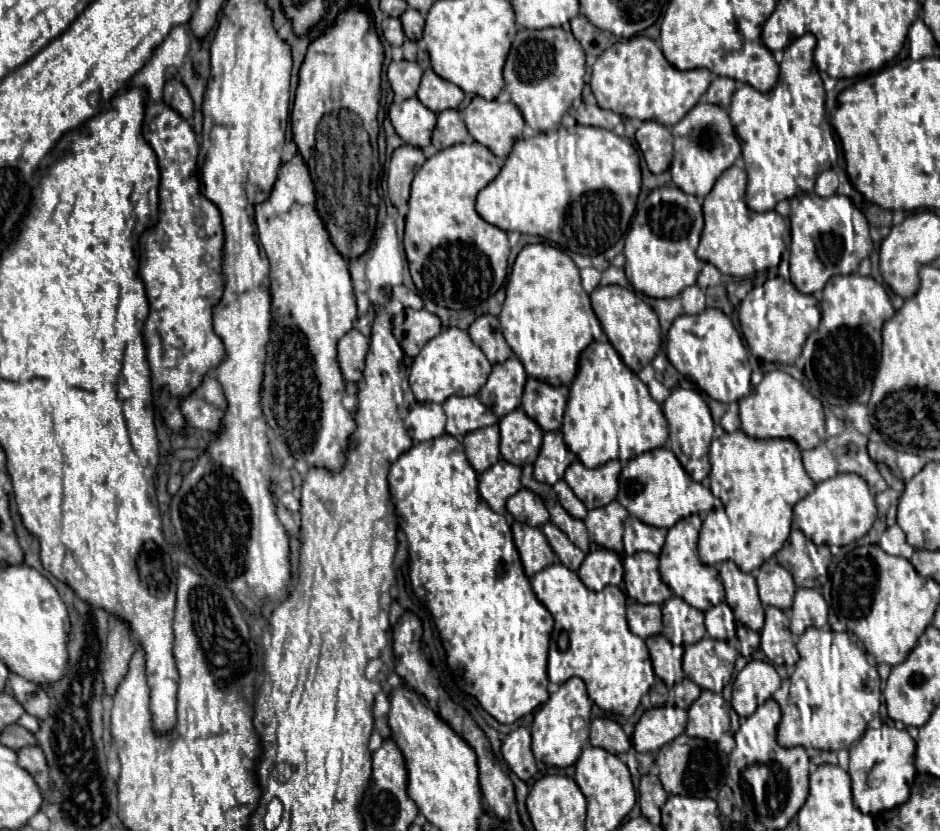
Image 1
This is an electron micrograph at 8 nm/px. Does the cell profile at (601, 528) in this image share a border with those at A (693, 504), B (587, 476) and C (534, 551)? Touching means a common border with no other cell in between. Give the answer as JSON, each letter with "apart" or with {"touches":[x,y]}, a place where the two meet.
{"A":{"touches":[623,506]},"B":{"touches":[603,505]},"C":"apart"}

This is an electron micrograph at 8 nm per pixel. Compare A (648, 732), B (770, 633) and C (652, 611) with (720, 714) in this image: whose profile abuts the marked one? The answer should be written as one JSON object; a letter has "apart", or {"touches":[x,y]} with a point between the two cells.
{"A":{"touches":[687,720]},"B":"apart","C":"apart"}

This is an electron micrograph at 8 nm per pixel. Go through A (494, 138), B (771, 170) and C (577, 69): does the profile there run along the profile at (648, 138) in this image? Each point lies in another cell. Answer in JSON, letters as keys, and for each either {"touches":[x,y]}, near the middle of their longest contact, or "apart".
{"A":"apart","B":"apart","C":"apart"}

